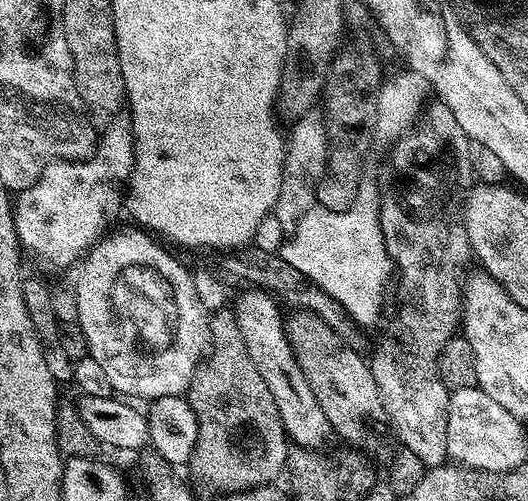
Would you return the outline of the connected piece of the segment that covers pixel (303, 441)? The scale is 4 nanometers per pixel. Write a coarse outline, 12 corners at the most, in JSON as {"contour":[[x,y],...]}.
{"contour":[[270,292],[234,303],[250,362],[289,441],[320,450],[334,433]]}

